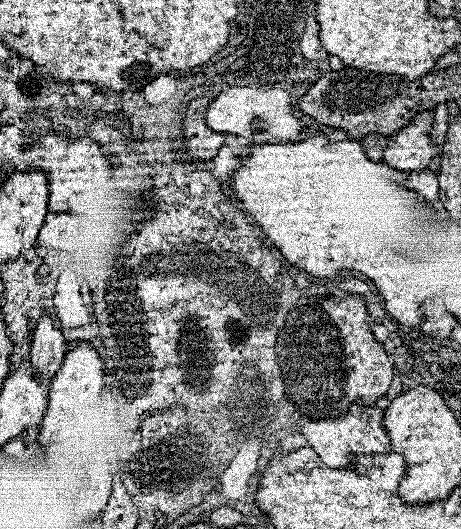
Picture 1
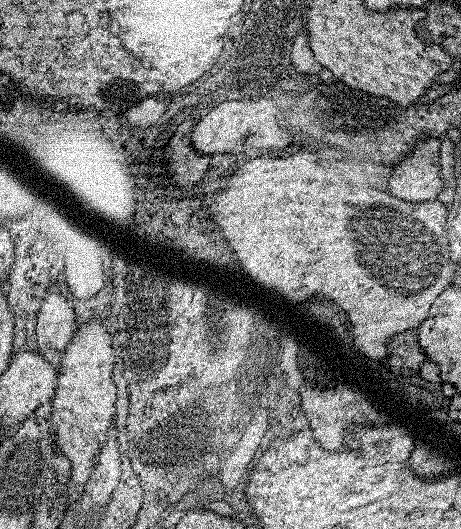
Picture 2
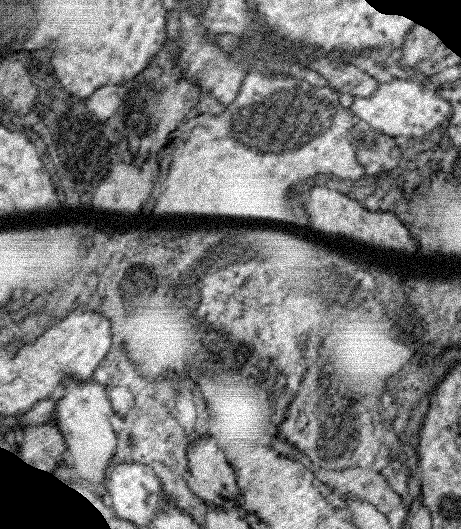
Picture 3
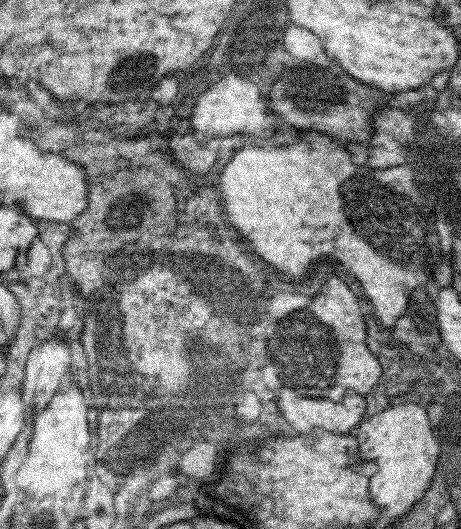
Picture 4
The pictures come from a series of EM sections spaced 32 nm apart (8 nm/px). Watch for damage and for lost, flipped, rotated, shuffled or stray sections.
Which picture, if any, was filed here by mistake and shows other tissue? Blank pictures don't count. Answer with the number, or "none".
none

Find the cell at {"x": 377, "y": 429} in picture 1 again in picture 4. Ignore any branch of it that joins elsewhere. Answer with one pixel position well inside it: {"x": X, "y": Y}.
{"x": 340, "y": 417}

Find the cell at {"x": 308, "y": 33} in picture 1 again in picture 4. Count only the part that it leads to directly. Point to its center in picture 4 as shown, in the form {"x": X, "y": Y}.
{"x": 301, "y": 43}

